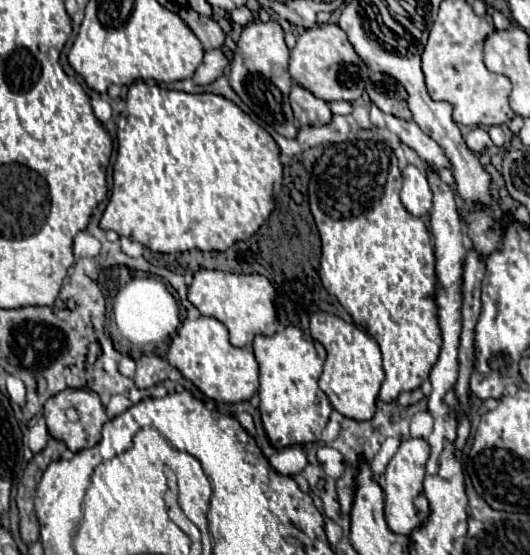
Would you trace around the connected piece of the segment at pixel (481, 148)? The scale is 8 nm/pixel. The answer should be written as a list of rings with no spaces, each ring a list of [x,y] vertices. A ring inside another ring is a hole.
[[[473,128],[473,130],[467,134],[465,144],[467,144],[469,150],[475,152],[475,154],[481,154],[481,152],[485,152],[485,150],[489,150],[489,148],[493,146],[487,130],[483,130],[483,128]]]

